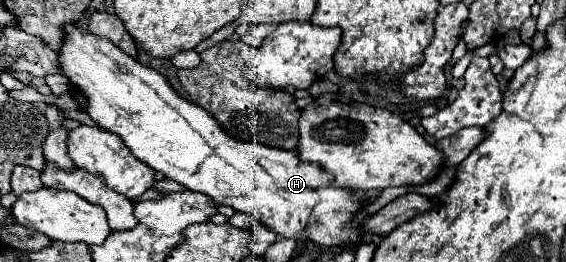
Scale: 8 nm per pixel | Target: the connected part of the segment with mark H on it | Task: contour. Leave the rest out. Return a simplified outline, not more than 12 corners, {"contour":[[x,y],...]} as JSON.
{"contour":[[107,38],[63,74],[133,156],[283,238],[361,242],[363,194],[239,142]]}

